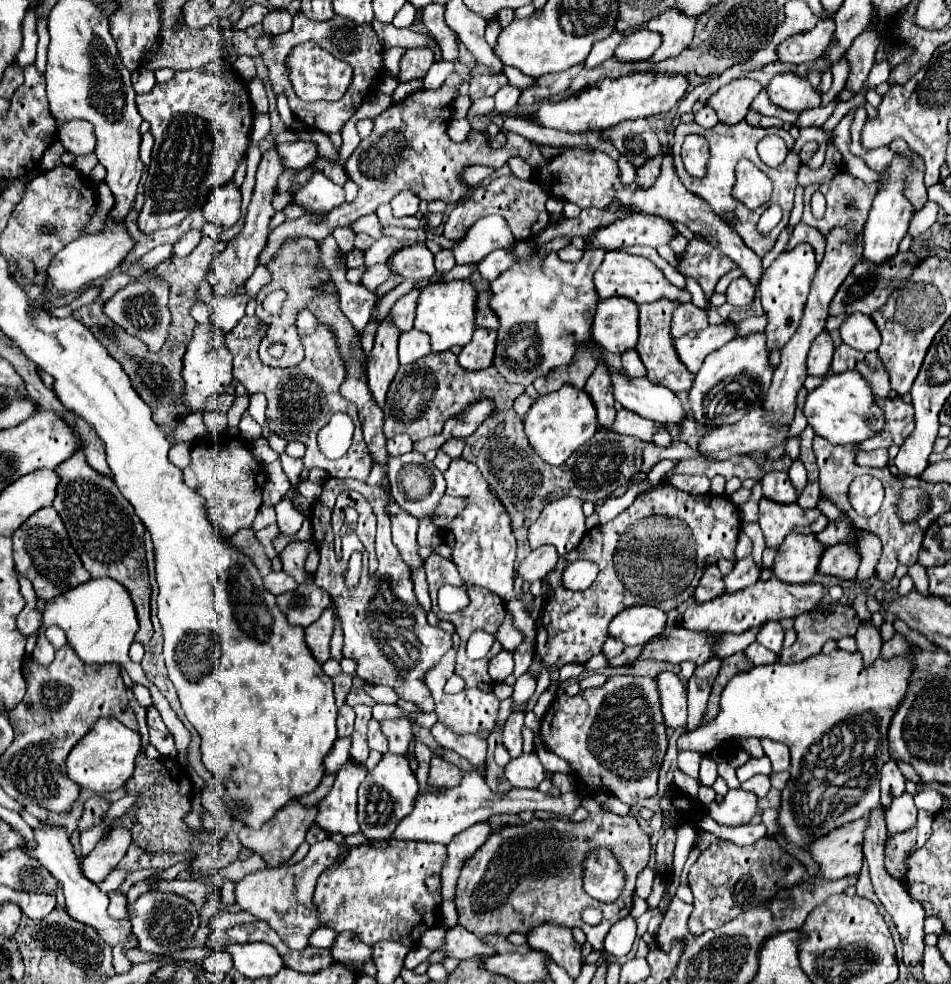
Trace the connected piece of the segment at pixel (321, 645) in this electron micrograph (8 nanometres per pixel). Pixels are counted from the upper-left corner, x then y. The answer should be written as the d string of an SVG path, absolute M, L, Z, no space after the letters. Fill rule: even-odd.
M328 608L320 620L306 628L306 644L312 650L314 658L322 664L330 660L330 640L334 632L334 610Z

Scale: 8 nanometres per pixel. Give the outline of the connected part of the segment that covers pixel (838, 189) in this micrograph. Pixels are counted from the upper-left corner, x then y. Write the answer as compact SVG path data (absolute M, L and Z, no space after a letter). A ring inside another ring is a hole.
M840 170L834 176L834 180L830 180L828 184L808 186L804 202L806 202L806 206L804 206L802 222L816 226L826 236L826 232L830 228L842 226L842 222L844 224L852 222L854 228L858 228L858 224L864 224L866 212L870 210L870 204L872 204L872 188L868 184L864 184L862 180L850 176L846 170ZM816 190L826 196L824 218L814 218L812 210L810 210L810 196Z

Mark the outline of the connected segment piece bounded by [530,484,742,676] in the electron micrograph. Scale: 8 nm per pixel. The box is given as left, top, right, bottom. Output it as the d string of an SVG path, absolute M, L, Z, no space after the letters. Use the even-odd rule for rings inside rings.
M660 484L660 486L640 494L634 500L634 504L630 508L626 508L620 516L616 516L612 522L598 524L592 530L588 530L586 536L582 538L582 542L578 544L578 548L574 548L574 552L570 552L566 556L560 556L556 570L546 576L552 586L552 594L544 604L544 614L536 622L536 628L538 628L536 656L534 656L534 664L530 666L530 672L534 676L538 676L540 660L544 660L546 666L560 668L568 662L588 662L594 654L600 654L602 646L608 638L608 624L618 612L622 612L622 608L650 604L650 606L662 608L664 612L676 610L682 602L686 602L694 594L694 588L696 588L698 578L702 576L704 568L708 568L710 564L716 564L720 558L726 558L732 562L736 560L734 548L738 542L740 526L742 526L740 510L728 496L716 496L716 494L694 496L694 494L676 490L670 484ZM576 560L590 560L590 562L598 564L598 568L600 568L598 578L592 582L592 586L586 590L580 590L580 592L568 590L562 584L564 568ZM688 560L692 564L696 564L696 572L694 572L690 586L688 586L688 564L690 564Z

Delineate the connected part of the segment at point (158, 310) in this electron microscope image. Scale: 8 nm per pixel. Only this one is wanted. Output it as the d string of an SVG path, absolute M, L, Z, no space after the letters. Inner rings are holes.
M138 280L120 292L116 292L104 306L104 312L108 318L112 318L116 324L126 328L132 336L138 336L152 352L162 348L166 340L166 330L170 324L170 312L166 308L168 304L168 286L162 280Z

